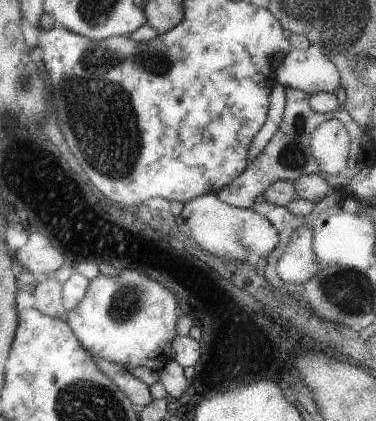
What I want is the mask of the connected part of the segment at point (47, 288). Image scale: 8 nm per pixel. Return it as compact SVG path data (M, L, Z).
M49 276L34 289L35 308L55 319L68 321L68 311L63 301L63 290L64 284Z

